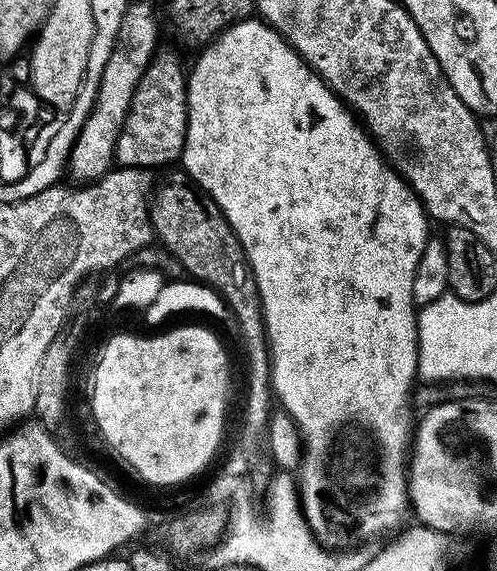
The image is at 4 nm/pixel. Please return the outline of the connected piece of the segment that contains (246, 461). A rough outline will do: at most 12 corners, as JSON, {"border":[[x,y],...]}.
{"border":[[184,171],[152,191],[156,239],[217,291],[247,352],[233,462],[254,493],[275,471],[258,284],[218,204]]}

